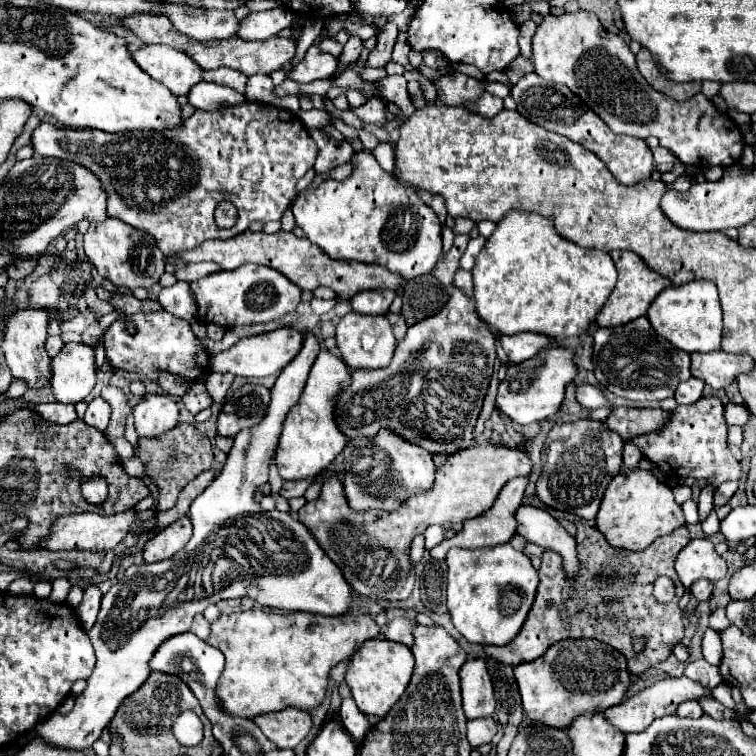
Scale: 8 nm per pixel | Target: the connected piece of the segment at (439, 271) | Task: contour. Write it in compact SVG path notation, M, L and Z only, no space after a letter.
M456 236L450 252L446 252L440 258L440 262L434 266L434 270L430 272L442 286L446 286L446 288L452 286L454 274L460 268L460 258L462 258L462 254L464 254L464 250L468 246L468 240L470 240L470 236Z

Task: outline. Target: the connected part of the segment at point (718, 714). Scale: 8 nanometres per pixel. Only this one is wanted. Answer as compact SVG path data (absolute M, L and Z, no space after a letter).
M706 697L698 699L699 704L701 705L704 712L712 718L717 720L732 720L735 718L735 712L723 706L713 697Z

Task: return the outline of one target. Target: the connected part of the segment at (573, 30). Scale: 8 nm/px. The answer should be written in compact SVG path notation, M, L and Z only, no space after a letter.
M592 12L546 16L532 38L534 72L558 84L566 84L586 102L614 134L626 134L640 140L654 136L684 166L708 170L712 166L730 168L738 164L744 150L742 130L722 114L712 100L696 94L686 102L676 102L654 90L636 68L636 56L630 46L600 24Z

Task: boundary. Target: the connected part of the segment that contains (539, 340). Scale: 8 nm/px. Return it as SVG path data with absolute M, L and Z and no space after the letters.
M518 332L514 336L500 334L498 338L512 364L524 362L526 358L532 358L534 354L538 354L538 350L542 350L544 346L552 344L550 338L546 338L542 334L534 334L534 332Z

